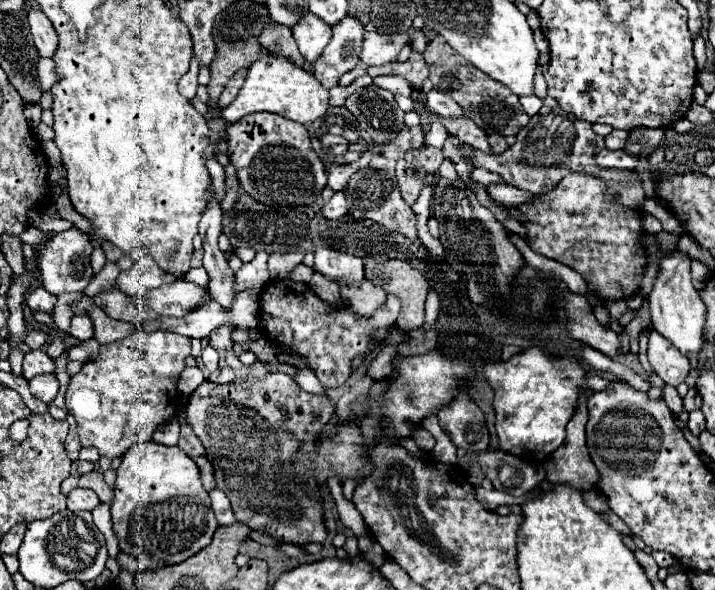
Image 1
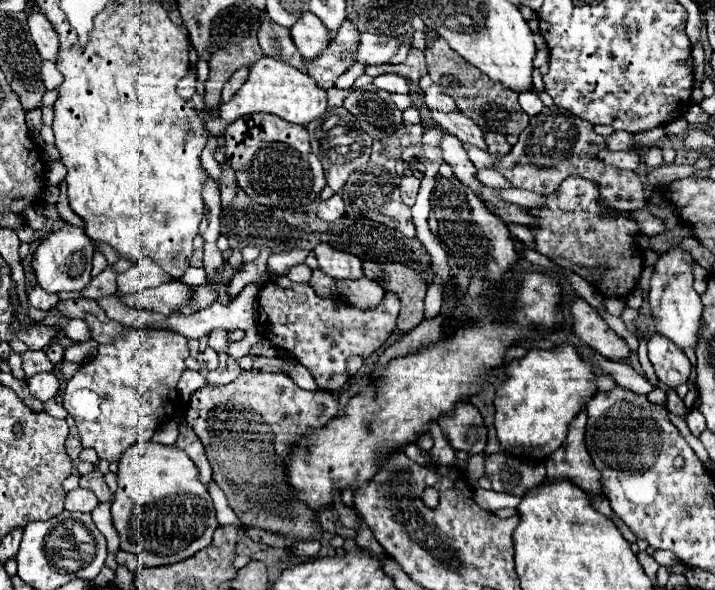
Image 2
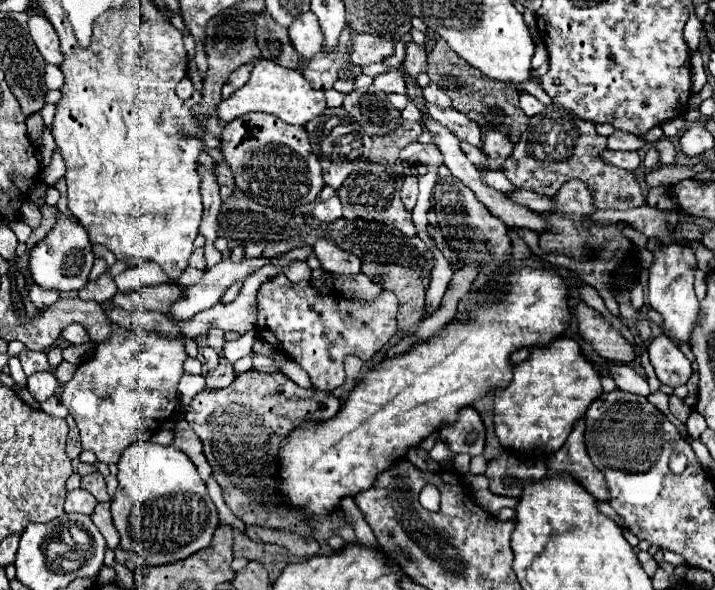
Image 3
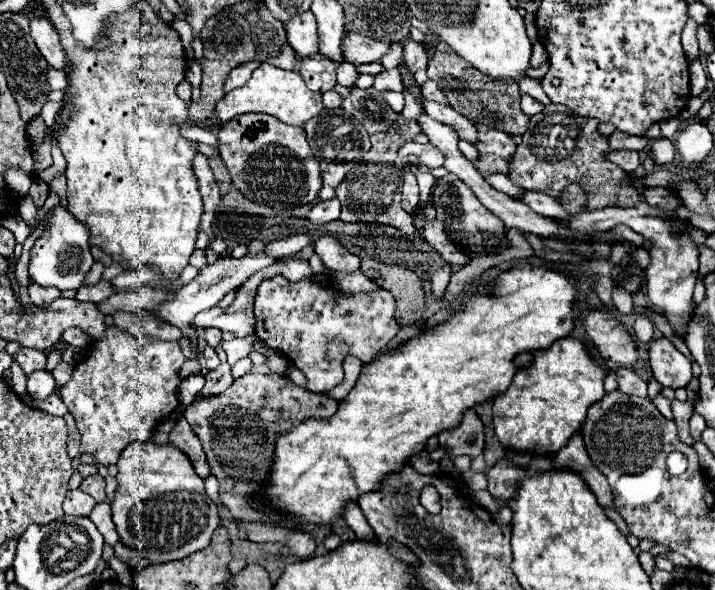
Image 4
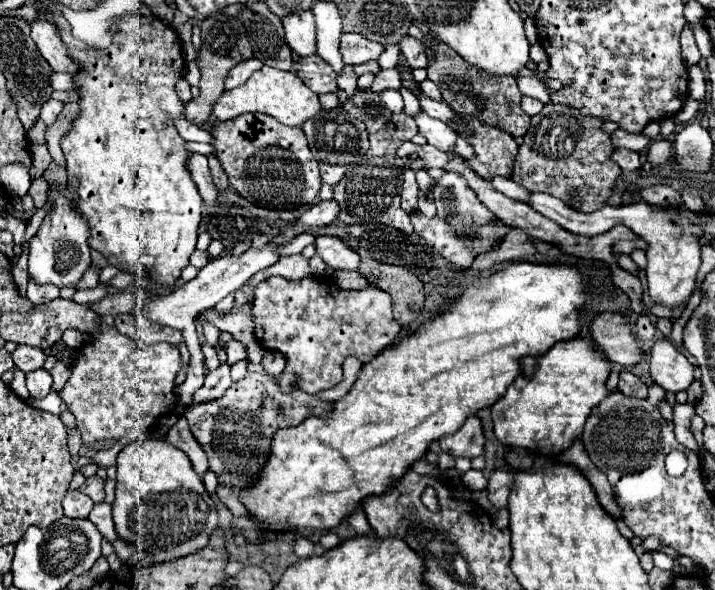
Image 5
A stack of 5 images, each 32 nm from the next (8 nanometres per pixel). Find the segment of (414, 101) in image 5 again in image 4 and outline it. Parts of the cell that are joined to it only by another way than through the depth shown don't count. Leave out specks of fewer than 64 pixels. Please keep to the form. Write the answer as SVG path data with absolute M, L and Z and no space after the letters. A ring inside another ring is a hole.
M404 92L404 96L406 96L406 106L404 106L402 114L406 114L406 118L410 118L410 120L416 120L422 114L422 108L420 108L418 100L412 98L408 92Z

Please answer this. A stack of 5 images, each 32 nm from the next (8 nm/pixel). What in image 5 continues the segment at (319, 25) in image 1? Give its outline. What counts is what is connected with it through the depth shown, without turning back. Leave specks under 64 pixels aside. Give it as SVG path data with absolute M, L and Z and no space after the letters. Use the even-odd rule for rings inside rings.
M294 12L282 20L288 46L298 56L310 56L316 52L316 22L312 12Z

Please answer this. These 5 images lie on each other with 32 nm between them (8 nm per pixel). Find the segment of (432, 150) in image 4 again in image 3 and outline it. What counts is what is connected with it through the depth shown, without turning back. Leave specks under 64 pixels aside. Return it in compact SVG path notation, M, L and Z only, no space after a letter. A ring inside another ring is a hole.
M408 144L402 150L402 158L410 160L410 162L430 164L430 166L440 166L442 164L440 150L434 144Z

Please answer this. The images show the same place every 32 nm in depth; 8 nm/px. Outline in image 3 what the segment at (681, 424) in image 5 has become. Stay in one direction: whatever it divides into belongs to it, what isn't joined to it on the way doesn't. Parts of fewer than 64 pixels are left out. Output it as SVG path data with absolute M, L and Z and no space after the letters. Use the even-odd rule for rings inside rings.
M670 394L670 412L672 412L676 418L680 418L682 422L686 422L688 414L692 412L692 408L688 408L688 406L684 404L684 400L680 400L676 394Z

